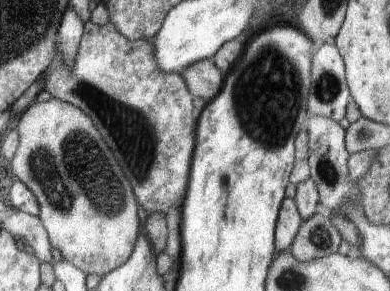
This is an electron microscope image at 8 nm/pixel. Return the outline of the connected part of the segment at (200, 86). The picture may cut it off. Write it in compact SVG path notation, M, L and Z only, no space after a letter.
M211 58L196 61L180 75L185 78L190 93L206 102L218 94L224 81L224 76L218 71L218 67Z

